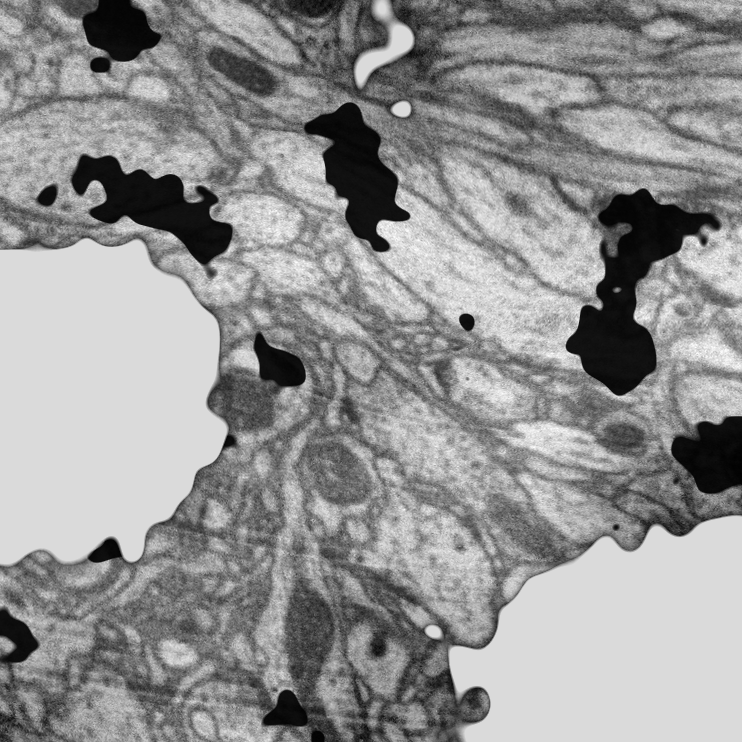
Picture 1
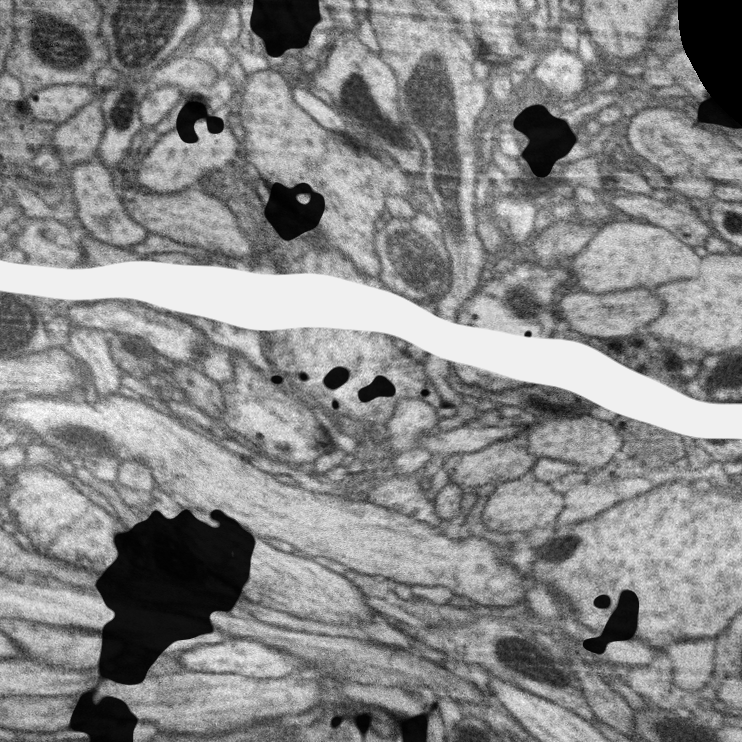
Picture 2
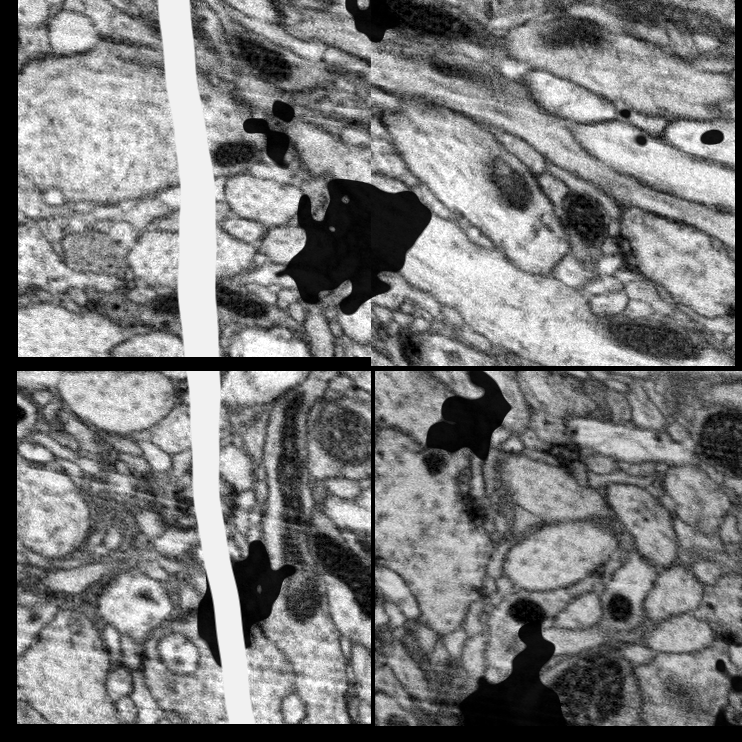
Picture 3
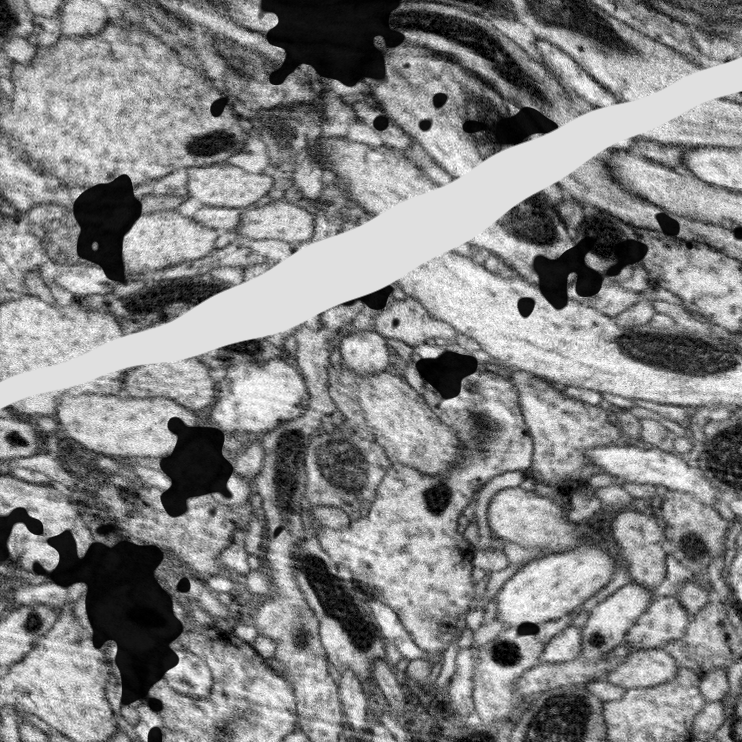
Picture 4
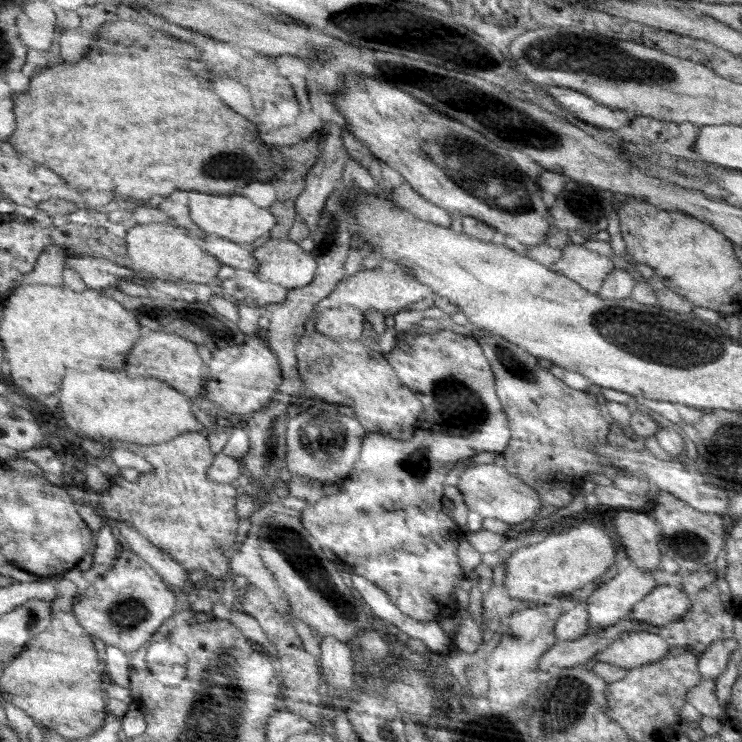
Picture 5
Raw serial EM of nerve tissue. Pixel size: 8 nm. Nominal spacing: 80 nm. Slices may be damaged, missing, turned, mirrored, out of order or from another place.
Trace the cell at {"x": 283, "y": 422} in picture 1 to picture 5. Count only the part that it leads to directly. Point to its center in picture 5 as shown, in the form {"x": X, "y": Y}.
{"x": 244, "y": 379}

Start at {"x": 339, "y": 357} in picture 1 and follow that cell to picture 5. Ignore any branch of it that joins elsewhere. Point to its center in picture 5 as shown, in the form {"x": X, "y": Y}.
{"x": 344, "y": 322}

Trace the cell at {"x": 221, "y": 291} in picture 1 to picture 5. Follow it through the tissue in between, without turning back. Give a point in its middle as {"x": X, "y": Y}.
{"x": 163, "y": 251}

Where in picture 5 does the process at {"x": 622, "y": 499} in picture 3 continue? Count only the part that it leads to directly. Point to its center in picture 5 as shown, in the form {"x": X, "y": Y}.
{"x": 640, "y": 535}

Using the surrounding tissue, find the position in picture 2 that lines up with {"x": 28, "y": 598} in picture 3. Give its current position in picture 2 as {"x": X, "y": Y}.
{"x": 664, "y": 69}

